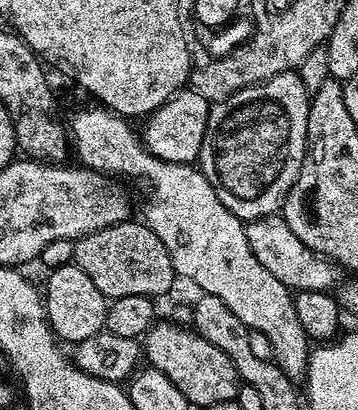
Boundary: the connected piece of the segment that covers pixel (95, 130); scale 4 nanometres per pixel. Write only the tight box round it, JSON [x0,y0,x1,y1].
[71,104,311,379]

